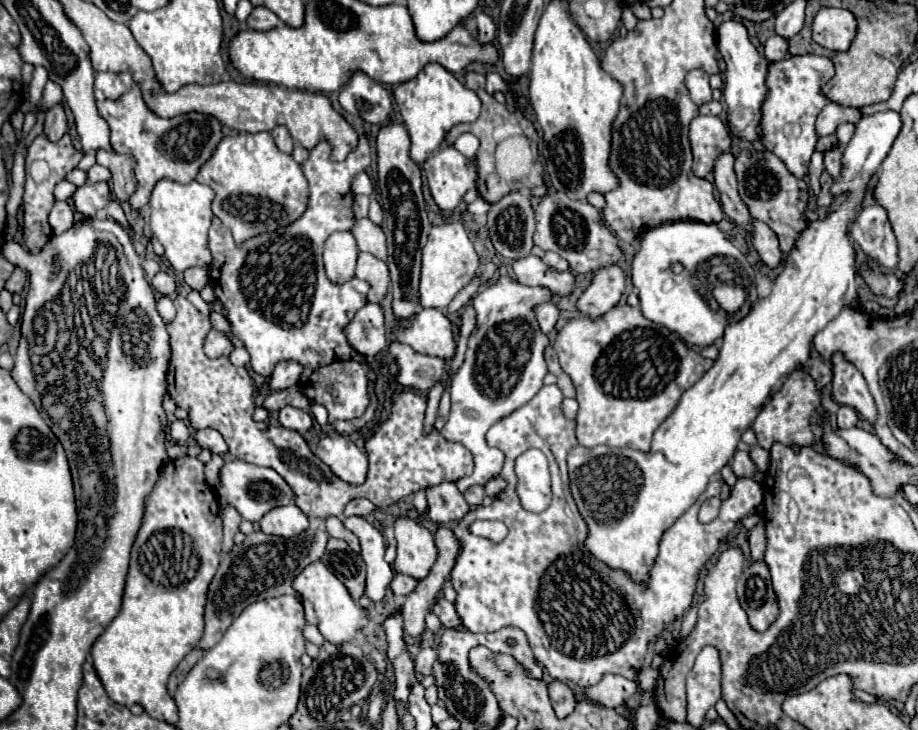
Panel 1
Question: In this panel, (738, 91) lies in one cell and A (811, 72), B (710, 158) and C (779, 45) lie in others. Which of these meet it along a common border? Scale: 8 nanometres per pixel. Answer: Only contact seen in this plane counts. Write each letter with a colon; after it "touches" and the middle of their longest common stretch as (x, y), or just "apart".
A: touches (763, 100)
B: touches (728, 127)
C: touches (764, 57)

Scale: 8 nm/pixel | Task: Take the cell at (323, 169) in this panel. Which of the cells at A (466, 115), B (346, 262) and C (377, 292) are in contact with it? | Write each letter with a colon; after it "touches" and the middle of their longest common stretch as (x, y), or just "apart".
A: apart
B: touches (323, 262)
C: touches (365, 281)

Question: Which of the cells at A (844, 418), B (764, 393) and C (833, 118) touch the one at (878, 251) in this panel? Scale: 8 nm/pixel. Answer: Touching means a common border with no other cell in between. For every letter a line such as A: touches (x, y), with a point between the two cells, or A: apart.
A: apart
B: touches (847, 228)
C: apart

